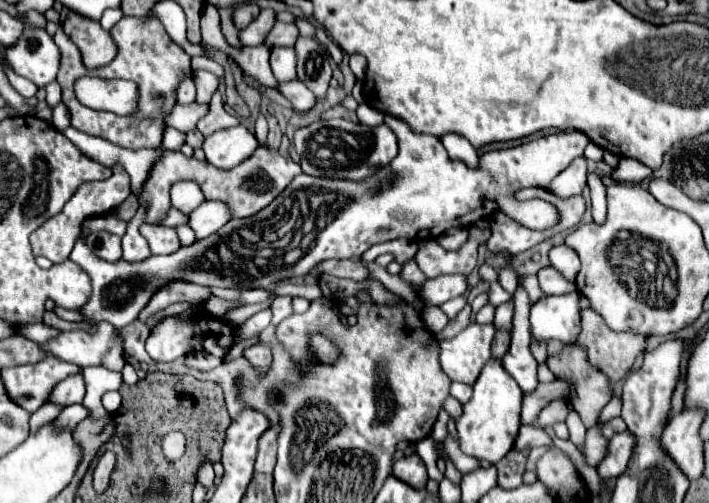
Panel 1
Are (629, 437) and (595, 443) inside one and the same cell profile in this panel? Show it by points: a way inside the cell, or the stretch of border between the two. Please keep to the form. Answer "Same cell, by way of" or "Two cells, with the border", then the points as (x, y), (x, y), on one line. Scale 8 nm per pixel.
Two cells, with the border (596, 468), (599, 465), (599, 462), (605, 457), (608, 439)

